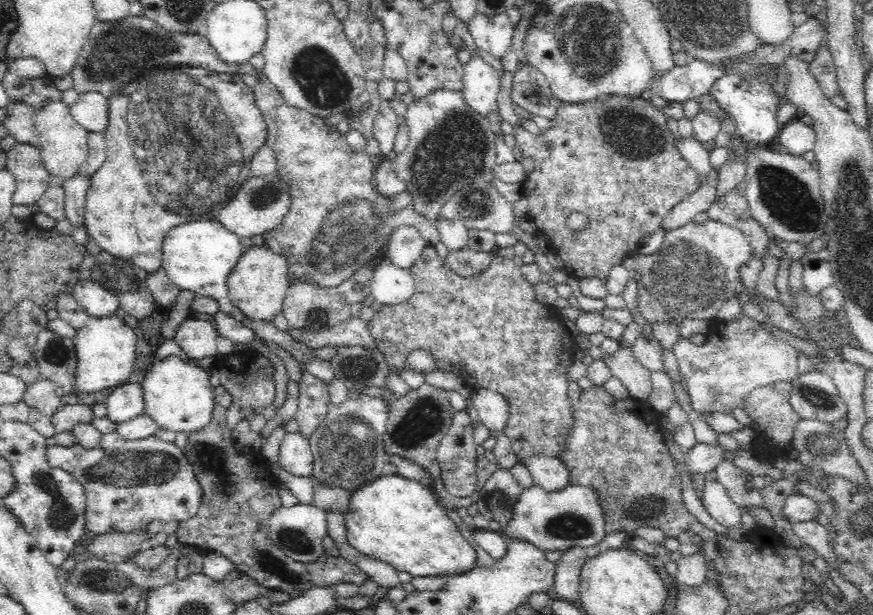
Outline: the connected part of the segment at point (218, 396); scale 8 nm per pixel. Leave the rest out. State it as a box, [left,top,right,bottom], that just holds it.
[174,384,367,598]

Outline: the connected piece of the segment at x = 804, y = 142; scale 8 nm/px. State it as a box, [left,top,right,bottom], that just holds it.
[778,119,815,157]

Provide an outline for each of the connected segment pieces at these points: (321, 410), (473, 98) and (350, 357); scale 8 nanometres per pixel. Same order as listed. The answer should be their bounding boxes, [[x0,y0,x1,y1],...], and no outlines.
[[293,372,331,439],[461,56,500,117],[328,346,393,393]]

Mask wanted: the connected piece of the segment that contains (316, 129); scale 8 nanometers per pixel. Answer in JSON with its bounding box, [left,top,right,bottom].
[253,74,440,288]

